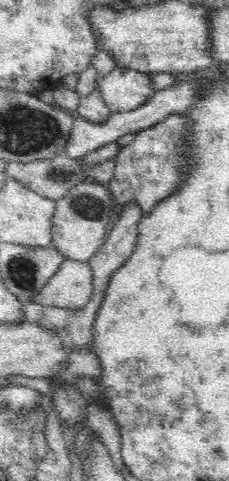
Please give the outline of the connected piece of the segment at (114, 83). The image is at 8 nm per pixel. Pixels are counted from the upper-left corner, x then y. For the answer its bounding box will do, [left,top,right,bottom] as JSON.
[98,67,153,113]

